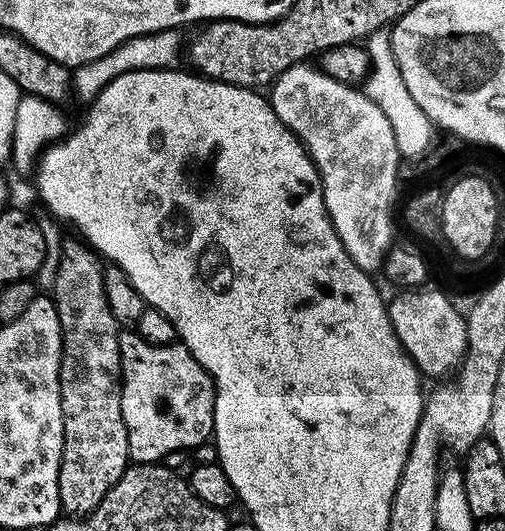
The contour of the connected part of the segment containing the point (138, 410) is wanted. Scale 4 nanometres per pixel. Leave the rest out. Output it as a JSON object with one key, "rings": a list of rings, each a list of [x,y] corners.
{"rings":[[[124,331],[120,335],[120,376],[122,384],[122,419],[126,423],[128,436],[128,456],[133,462],[142,465],[163,462],[166,455],[183,449],[194,450],[213,436],[214,403],[216,384],[208,370],[190,355],[184,345],[151,345],[138,336],[135,331]]]}

